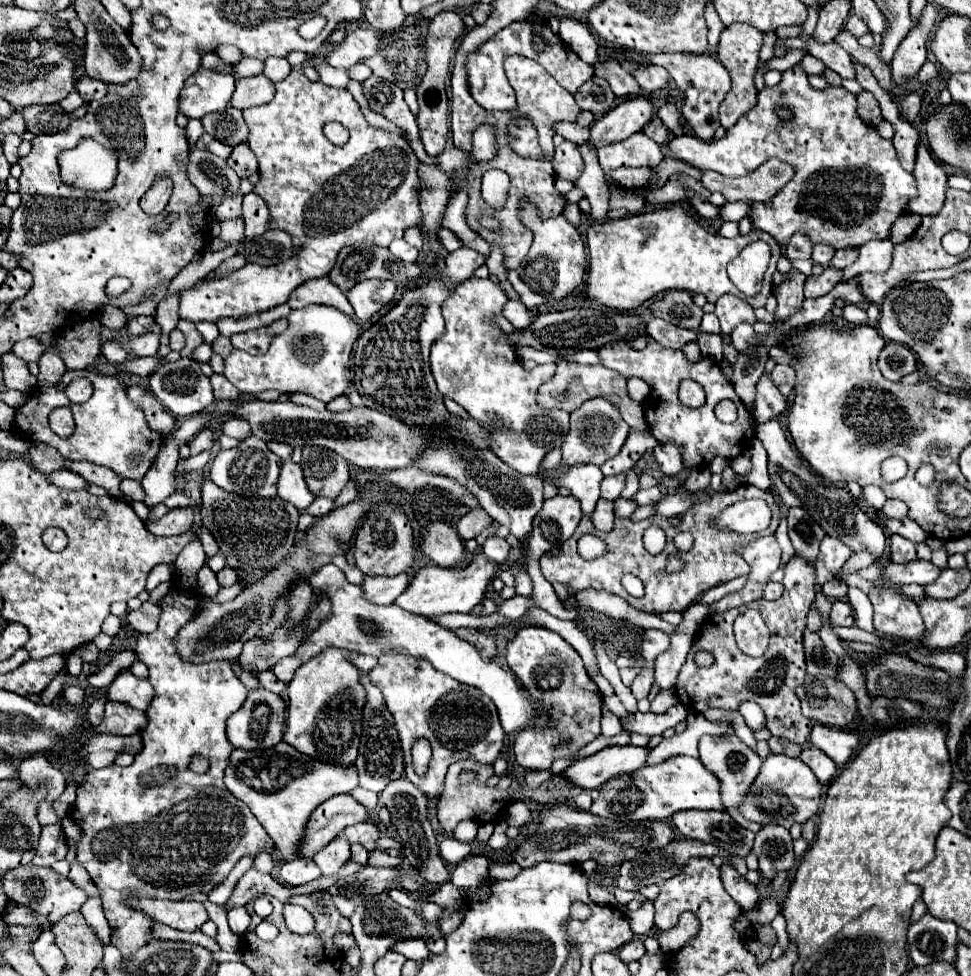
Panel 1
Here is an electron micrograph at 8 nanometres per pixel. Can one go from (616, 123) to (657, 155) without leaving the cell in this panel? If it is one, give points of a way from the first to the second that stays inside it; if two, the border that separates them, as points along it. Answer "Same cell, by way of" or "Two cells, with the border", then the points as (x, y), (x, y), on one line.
Two cells, with the border (594, 151), (599, 147), (609, 146), (617, 141), (624, 141), (633, 133), (643, 132)

